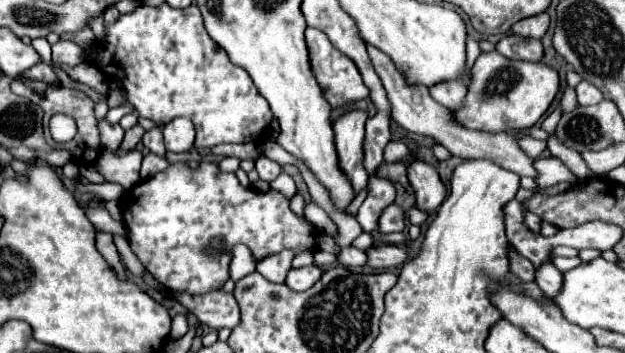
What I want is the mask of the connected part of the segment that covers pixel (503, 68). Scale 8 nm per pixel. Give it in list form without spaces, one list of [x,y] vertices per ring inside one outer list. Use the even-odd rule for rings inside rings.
[[[498,51],[482,53],[472,67],[472,83],[468,87],[464,111],[456,111],[456,121],[482,131],[508,131],[536,125],[548,111],[560,91],[560,75],[546,63],[530,63],[522,59],[506,59]]]

